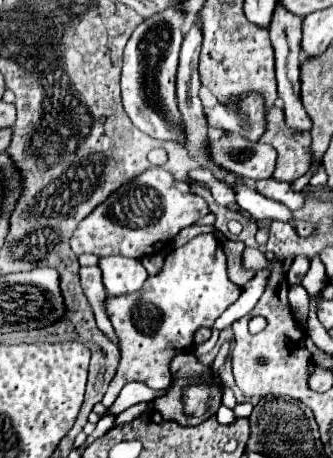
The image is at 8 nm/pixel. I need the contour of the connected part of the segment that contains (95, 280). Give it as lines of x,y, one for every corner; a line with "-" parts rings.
86,266
86,268
80,268
80,284
82,284
82,290
88,298
88,302
92,304
94,308
94,316
96,316
96,322
100,326
102,332
106,332
108,336
112,336
112,340
118,344
116,336
114,336
114,328
110,324
110,318
104,316
104,308
106,308
106,300
108,300
108,292
102,284
102,272
98,266

